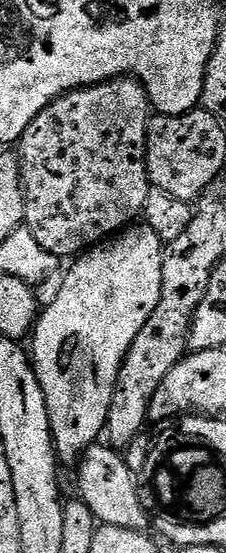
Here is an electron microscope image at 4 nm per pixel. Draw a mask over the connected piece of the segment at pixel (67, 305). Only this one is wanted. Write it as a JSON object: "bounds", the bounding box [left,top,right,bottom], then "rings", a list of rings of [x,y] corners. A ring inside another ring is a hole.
{"bounds":[30,224,164,465],"rings":[[[134,224],[114,239],[79,255],[52,302],[41,311],[32,329],[30,357],[44,390],[54,449],[63,465],[73,465],[105,433],[115,384],[132,342],[156,310],[163,288],[164,242],[149,224]]]}

